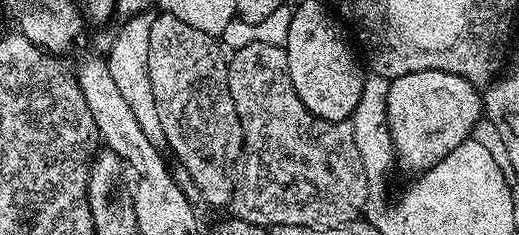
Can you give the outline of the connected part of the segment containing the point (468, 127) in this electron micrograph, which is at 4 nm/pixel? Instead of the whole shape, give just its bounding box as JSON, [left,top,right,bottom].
[386,71,484,175]

